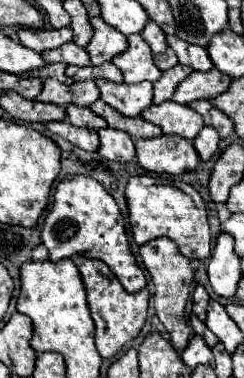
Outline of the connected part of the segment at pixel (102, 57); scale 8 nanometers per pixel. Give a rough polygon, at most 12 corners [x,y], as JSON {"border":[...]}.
{"border":[[90,17],[92,65],[102,65],[128,49],[128,39],[102,17]]}

